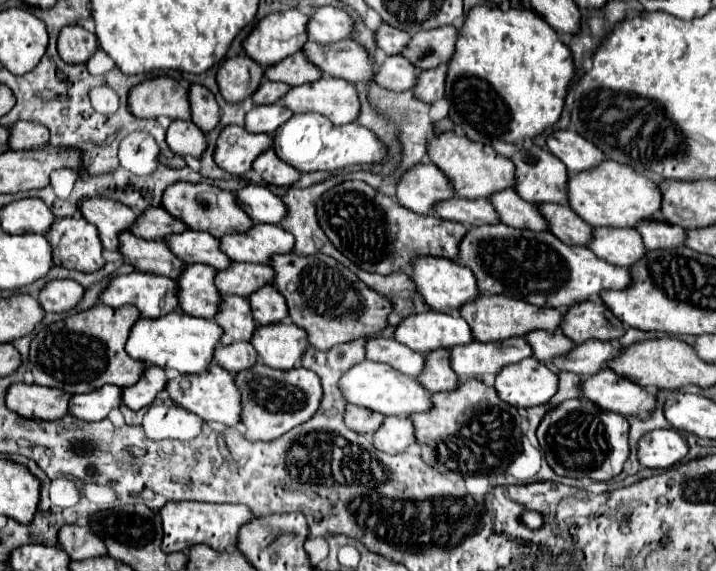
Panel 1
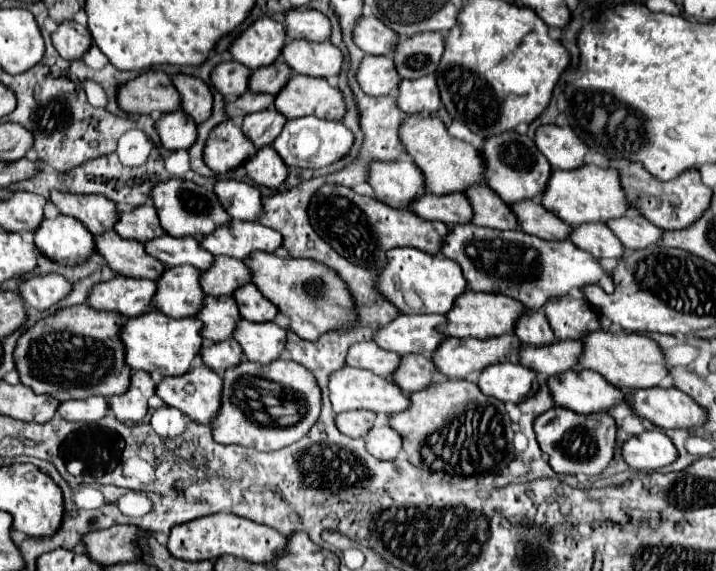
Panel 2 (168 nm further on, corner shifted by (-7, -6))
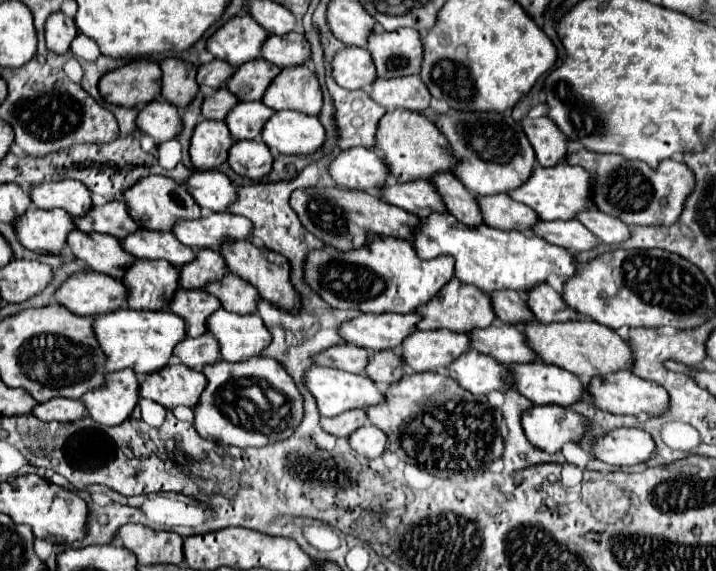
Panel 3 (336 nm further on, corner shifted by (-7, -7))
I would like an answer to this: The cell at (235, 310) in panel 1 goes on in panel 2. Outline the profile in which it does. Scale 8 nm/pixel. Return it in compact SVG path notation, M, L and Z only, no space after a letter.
M231 295L221 297L205 297L205 307L201 307L201 315L197 319L203 321L201 337L205 341L225 341L231 337L235 323L239 319L237 303Z

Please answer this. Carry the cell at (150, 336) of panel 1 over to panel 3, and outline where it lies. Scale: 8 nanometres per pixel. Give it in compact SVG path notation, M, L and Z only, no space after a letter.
M121 308L121 312L113 312L113 316L93 316L93 318L101 350L109 356L107 360L109 372L131 368L137 372L139 378L169 366L173 358L173 348L187 336L185 320L173 314L171 310L149 312L149 310Z

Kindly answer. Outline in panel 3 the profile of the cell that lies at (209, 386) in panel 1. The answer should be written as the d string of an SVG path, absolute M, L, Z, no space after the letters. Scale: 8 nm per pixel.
M177 362L169 368L163 368L163 372L147 376L147 380L141 384L139 396L155 400L167 410L173 410L177 406L195 408L201 400L205 386L207 380L203 372L195 372L185 364Z

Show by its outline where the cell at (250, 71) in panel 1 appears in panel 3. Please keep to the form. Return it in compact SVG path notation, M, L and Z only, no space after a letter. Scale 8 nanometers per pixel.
M213 60L209 64L203 64L197 72L199 86L211 86L211 88L223 88L225 82L235 74L235 68L227 64L225 60Z

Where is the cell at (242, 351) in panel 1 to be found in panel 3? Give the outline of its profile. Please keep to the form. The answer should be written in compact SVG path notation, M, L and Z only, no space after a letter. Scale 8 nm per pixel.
M211 334L199 338L185 338L181 344L177 344L177 352L173 354L189 368L203 368L207 364L215 364L221 356L219 342Z

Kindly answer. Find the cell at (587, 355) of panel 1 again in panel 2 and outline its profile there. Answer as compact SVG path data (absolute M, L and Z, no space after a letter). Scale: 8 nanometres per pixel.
M555 339L553 343L541 347L521 343L521 365L535 371L537 377L547 379L555 373L577 369L581 349L581 343L571 339Z

